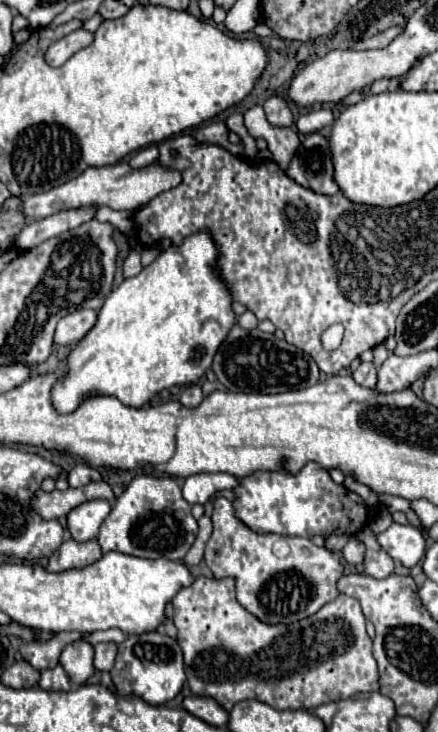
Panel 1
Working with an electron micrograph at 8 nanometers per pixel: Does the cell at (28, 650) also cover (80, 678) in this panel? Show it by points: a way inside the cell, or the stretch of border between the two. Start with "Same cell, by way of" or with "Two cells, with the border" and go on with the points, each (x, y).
Two cells, with the border (59, 663), (60, 654), (62, 653), (62, 650), (66, 646), (68, 646), (68, 644), (76, 642), (76, 640), (85, 639)

